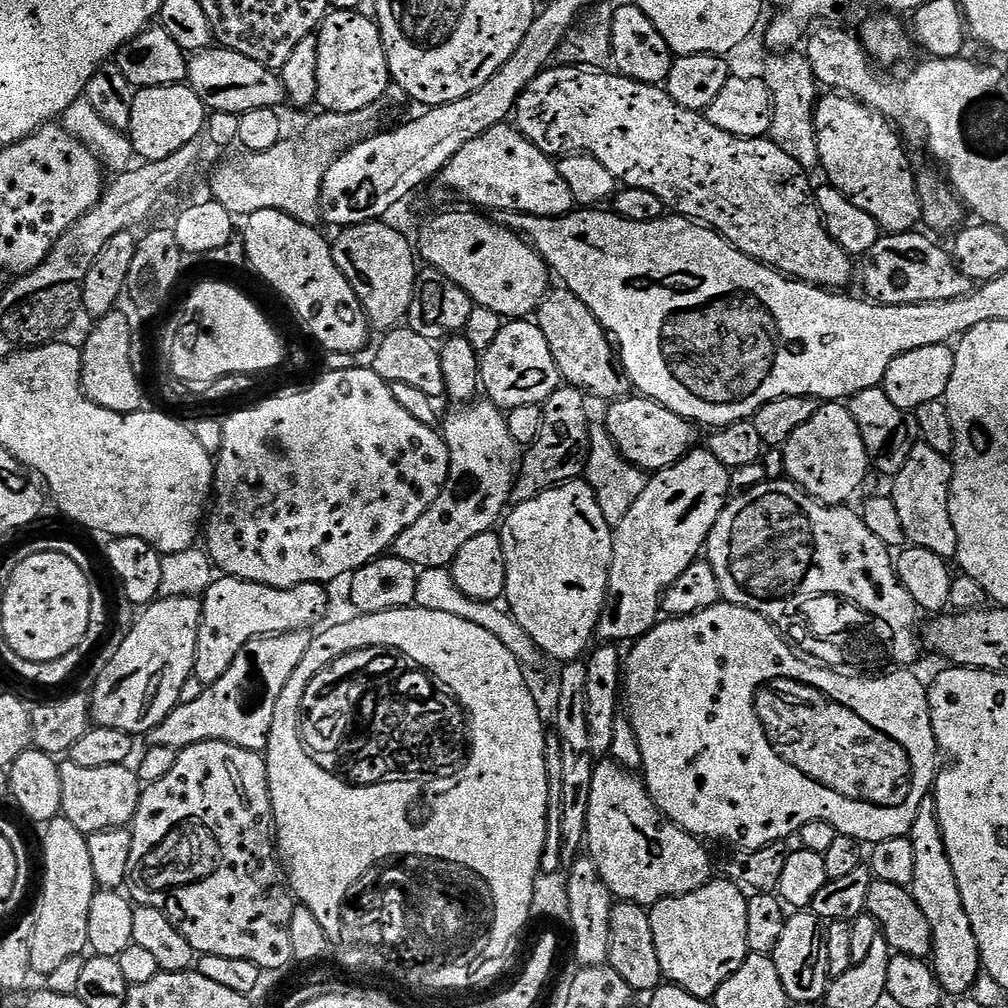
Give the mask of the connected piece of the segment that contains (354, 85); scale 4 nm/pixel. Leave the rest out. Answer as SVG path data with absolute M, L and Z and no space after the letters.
M332 10L324 17L318 29L318 90L316 104L324 112L350 114L385 99L390 87L388 59L382 42L380 25L371 15L363 16L360 10Z

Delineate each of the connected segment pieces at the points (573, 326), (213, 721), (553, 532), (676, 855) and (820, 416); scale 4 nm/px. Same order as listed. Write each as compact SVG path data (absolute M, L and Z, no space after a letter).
M558 286L549 291L537 308L536 323L565 383L603 402L624 399L631 393L631 380L607 332L589 307L568 288Z
M308 630L279 632L273 636L259 636L230 662L230 670L218 678L218 682L207 685L198 702L177 704L166 719L147 733L146 740L152 746L170 746L174 749L189 748L198 742L230 742L251 752L263 753L268 747L270 722L274 722L274 706L294 666L302 662L302 654L310 646L313 633Z
M580 478L569 480L566 484L538 494L538 498L515 505L503 517L498 535L506 558L506 608L520 631L530 634L545 657L553 656L559 662L571 662L581 659L589 651L608 593L613 531L613 525L608 524L602 514L602 506L598 506L596 491Z
M611 762L597 763L594 782L590 782L586 856L594 862L594 866L598 866L602 882L606 882L617 901L651 906L659 900L698 890L714 876L712 860L703 846L705 847L697 837L680 828L652 801L648 787L637 773L627 772Z
M840 402L821 403L814 418L810 418L810 422L802 422L782 449L787 479L822 504L847 505L848 499L863 486L870 473L862 434L858 434L858 426L848 407Z

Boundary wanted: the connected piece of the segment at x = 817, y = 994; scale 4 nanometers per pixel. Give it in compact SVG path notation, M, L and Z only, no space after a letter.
M811 910L793 911L788 916L778 946L774 946L774 950L770 954L774 966L778 966L782 986L786 986L786 994L793 1005L812 1004L815 1000L823 1001L828 992L830 962L826 954L825 931L825 925L820 917L815 916Z

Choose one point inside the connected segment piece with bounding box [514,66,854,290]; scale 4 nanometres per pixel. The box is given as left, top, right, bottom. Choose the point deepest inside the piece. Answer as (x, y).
(750, 192)

